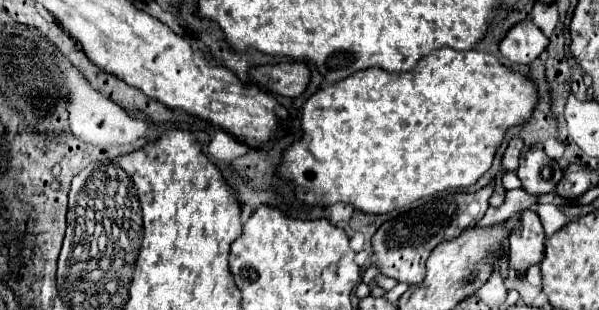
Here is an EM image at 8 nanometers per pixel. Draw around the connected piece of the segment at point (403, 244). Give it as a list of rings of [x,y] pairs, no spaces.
[[[493,183],[477,193],[457,193],[455,195],[453,191],[445,191],[385,221],[371,239],[371,247],[375,253],[375,267],[383,275],[393,277],[397,281],[405,281],[409,285],[421,283],[425,279],[425,261],[429,253],[439,243],[447,239],[455,239],[465,229],[475,227],[489,207],[491,193],[493,193]]]

